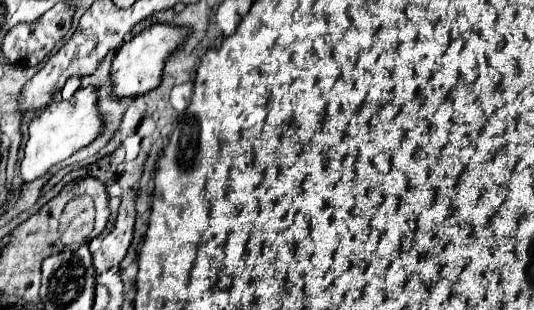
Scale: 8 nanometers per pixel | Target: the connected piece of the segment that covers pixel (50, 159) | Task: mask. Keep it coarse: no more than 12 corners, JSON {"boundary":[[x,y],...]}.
{"boundary":[[93,87],[51,101],[29,125],[23,183],[103,129]]}

